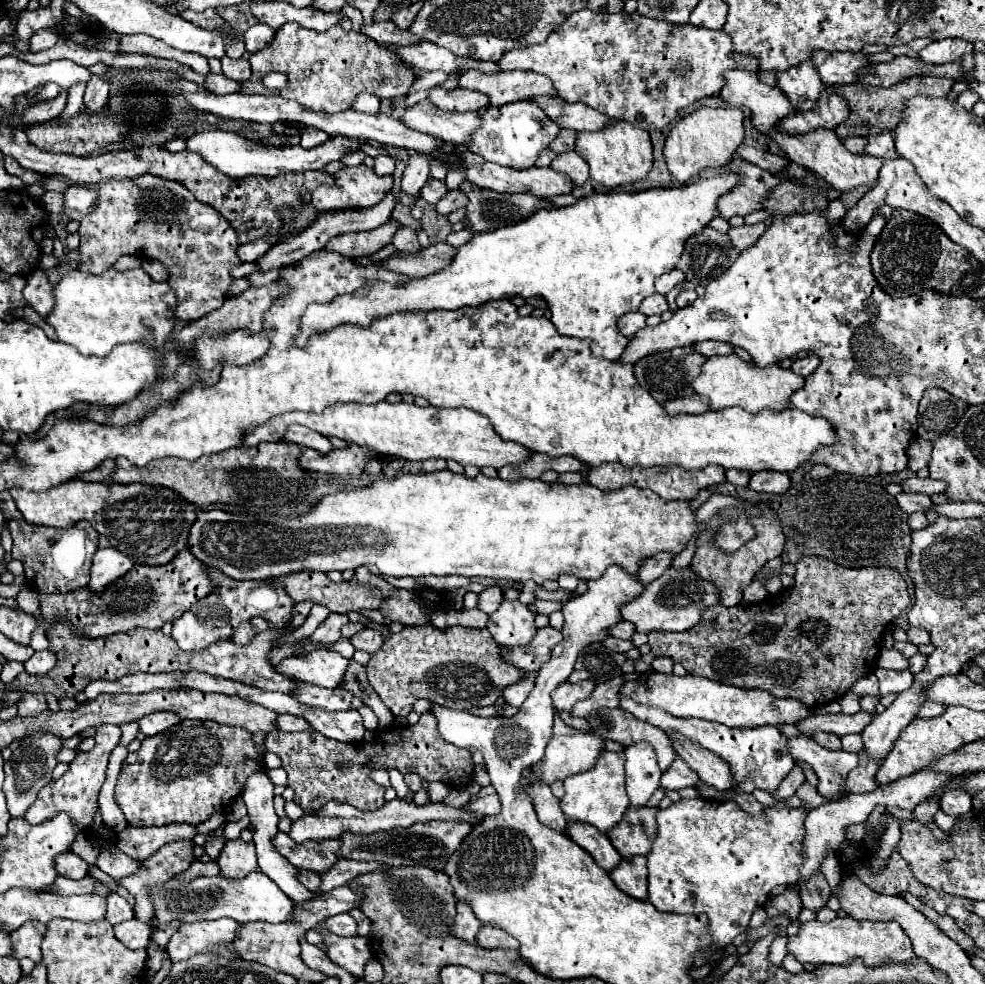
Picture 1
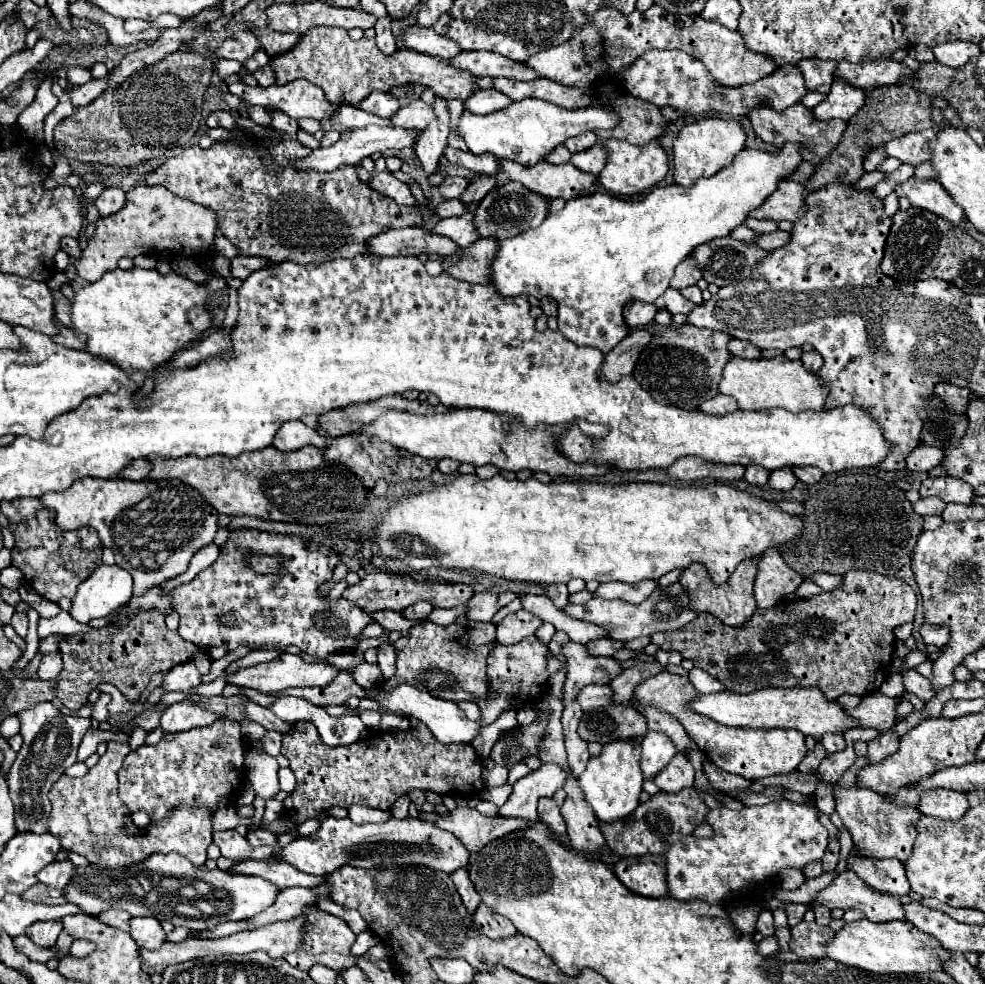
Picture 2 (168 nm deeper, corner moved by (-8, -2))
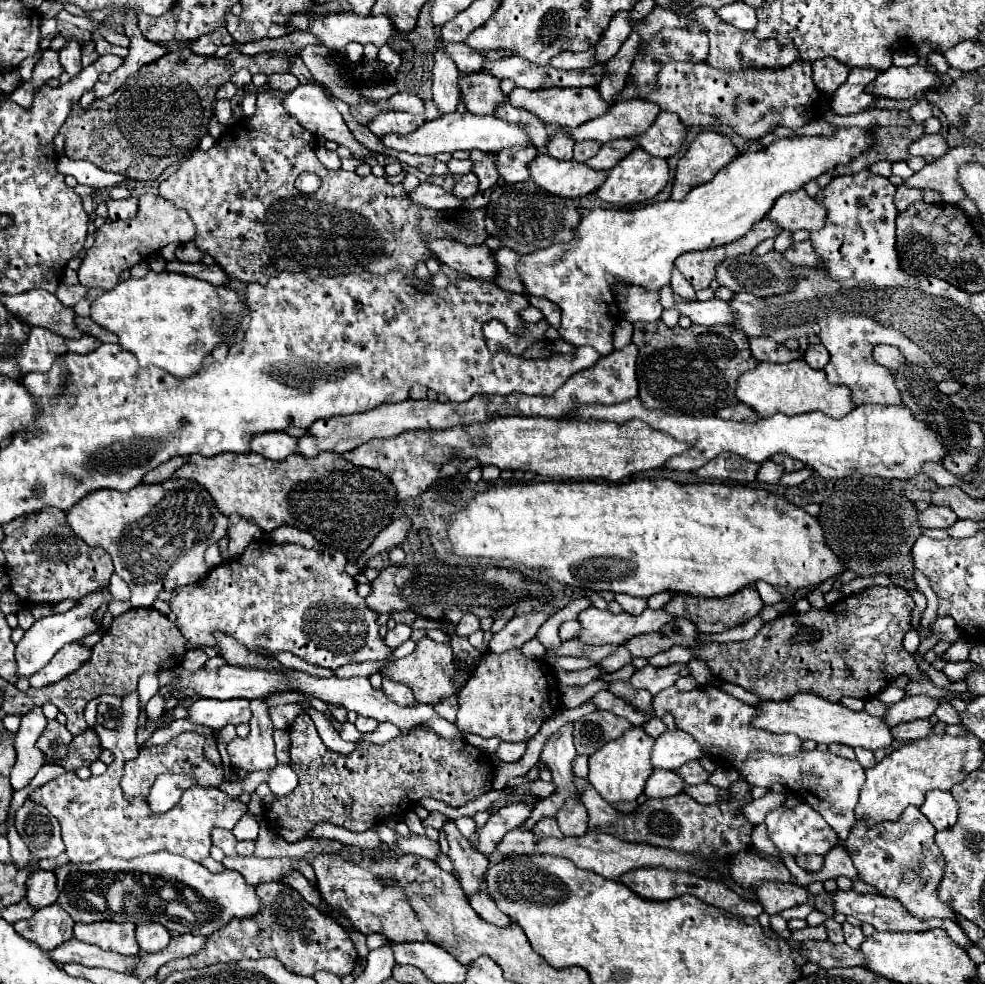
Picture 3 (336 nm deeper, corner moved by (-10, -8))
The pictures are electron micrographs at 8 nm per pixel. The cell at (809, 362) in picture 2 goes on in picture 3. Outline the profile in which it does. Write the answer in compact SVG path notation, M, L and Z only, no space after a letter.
M816 343L816 345L808 345L804 359L812 369L824 369L830 355L828 355L828 351L826 351L826 347L822 343Z

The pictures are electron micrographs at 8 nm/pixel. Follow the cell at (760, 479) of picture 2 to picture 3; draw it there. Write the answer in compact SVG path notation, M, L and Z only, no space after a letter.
M764 461L760 465L760 471L758 471L758 477L756 479L762 481L762 483L778 483L780 477L782 477L782 473L784 473L784 467L782 465L772 463L772 461Z

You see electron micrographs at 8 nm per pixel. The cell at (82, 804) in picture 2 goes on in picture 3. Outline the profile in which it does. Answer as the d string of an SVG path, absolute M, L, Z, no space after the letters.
M128 693L122 699L122 717L118 729L106 729L96 723L96 733L102 739L102 747L114 753L114 763L108 765L108 771L100 777L90 777L82 781L76 773L66 773L58 779L48 781L46 785L34 789L30 799L34 803L46 805L46 809L60 821L62 839L66 843L66 855L72 863L92 863L102 855L132 859L148 853L156 853L166 849L174 855L188 857L192 861L202 861L210 855L210 829L212 827L234 827L238 819L248 811L246 803L240 799L228 797L216 787L196 785L180 797L180 801L166 813L152 813L146 797L134 797L128 801L122 793L120 779L124 775L124 765L130 759L138 757L136 745L136 729L138 729L138 713L140 701L138 693Z

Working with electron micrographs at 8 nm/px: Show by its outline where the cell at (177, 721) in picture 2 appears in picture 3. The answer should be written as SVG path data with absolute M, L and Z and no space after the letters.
M198 699L190 705L190 721L198 725L208 725L214 731L226 727L228 723L248 723L250 713L250 701L218 701L218 699Z

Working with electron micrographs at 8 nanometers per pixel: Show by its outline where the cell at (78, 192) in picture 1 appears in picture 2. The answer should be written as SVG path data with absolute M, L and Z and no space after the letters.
M108 187L92 203L96 205L100 217L112 215L124 207L124 191L118 187Z

